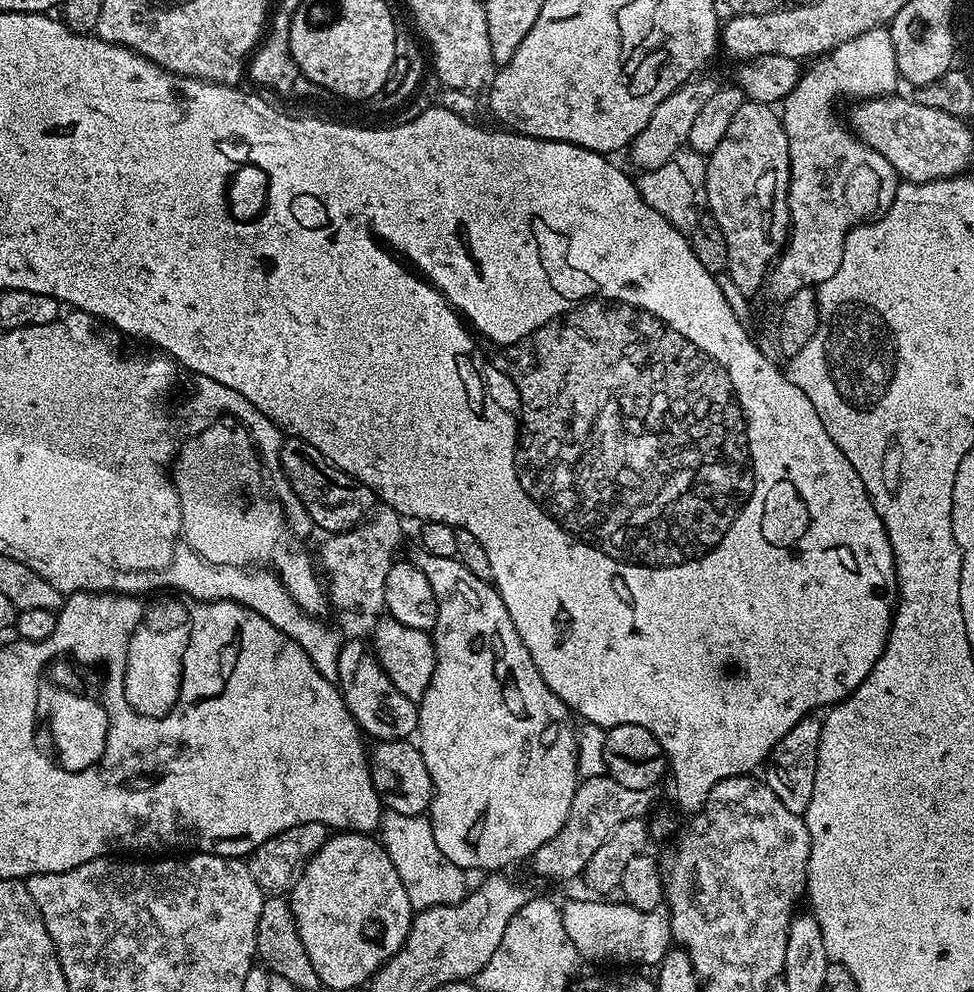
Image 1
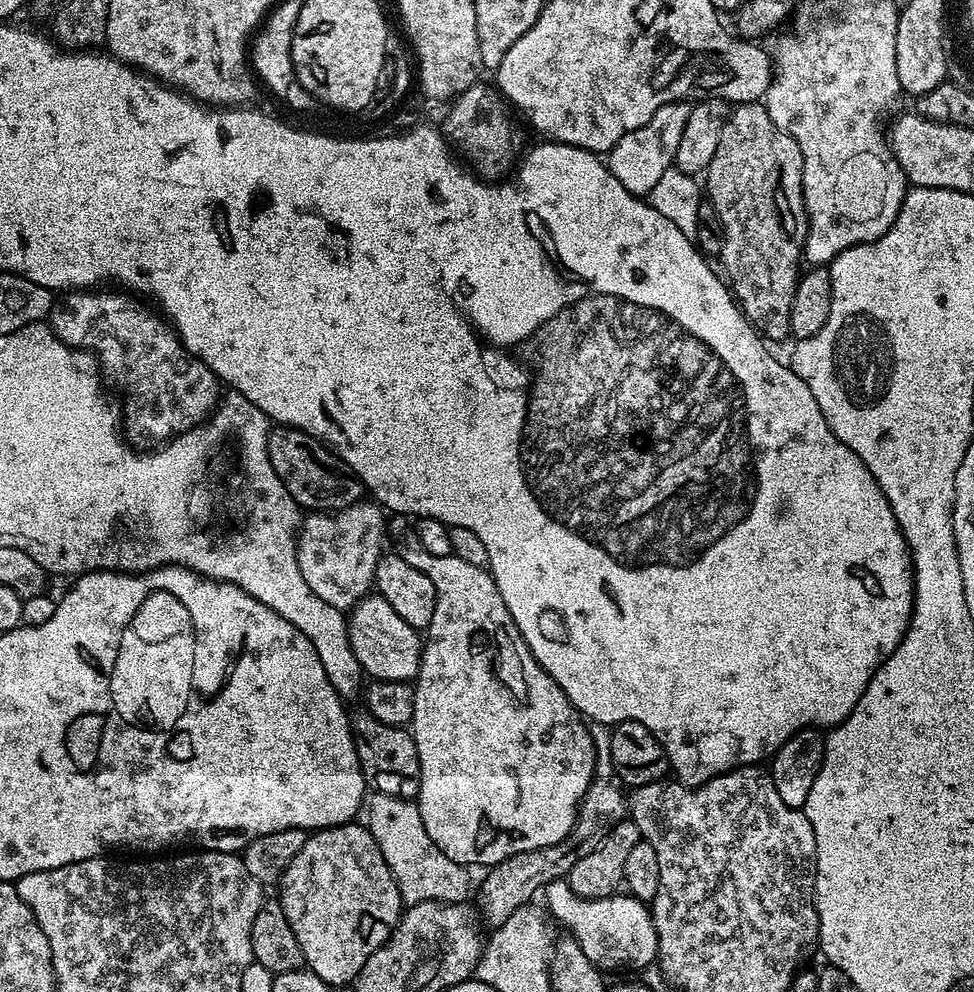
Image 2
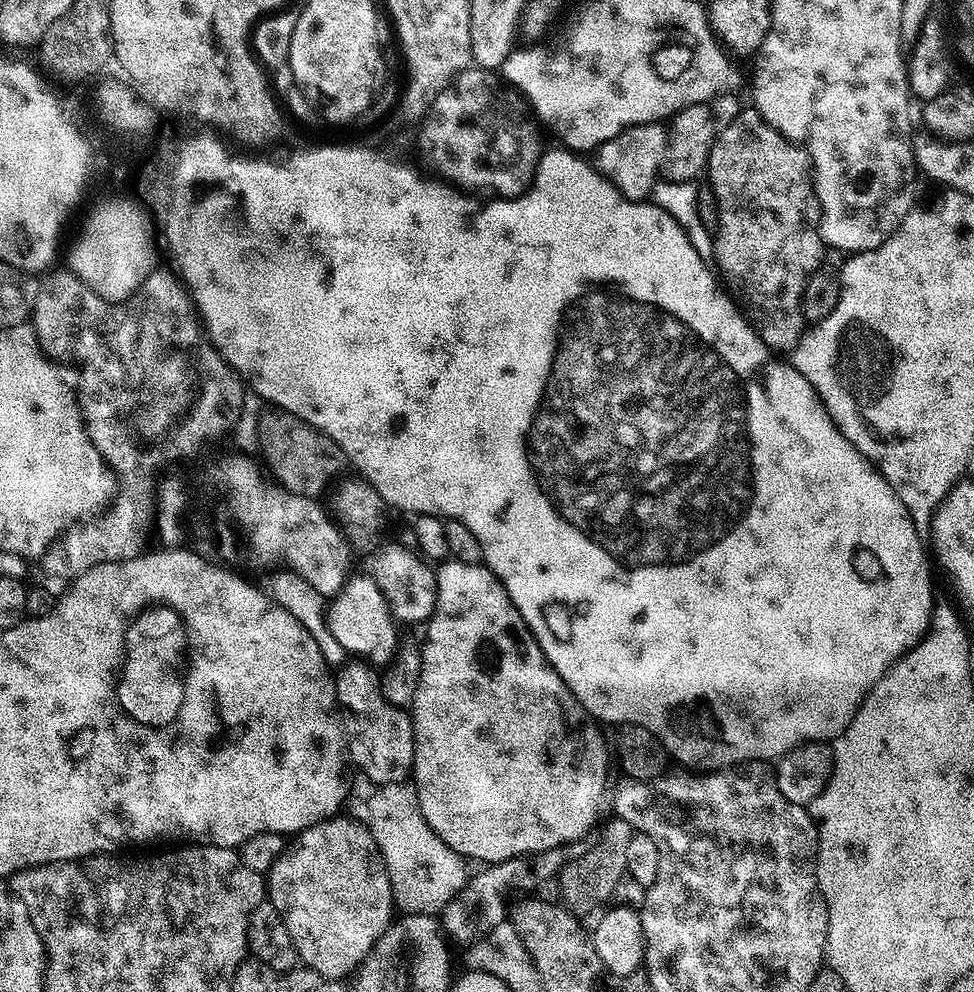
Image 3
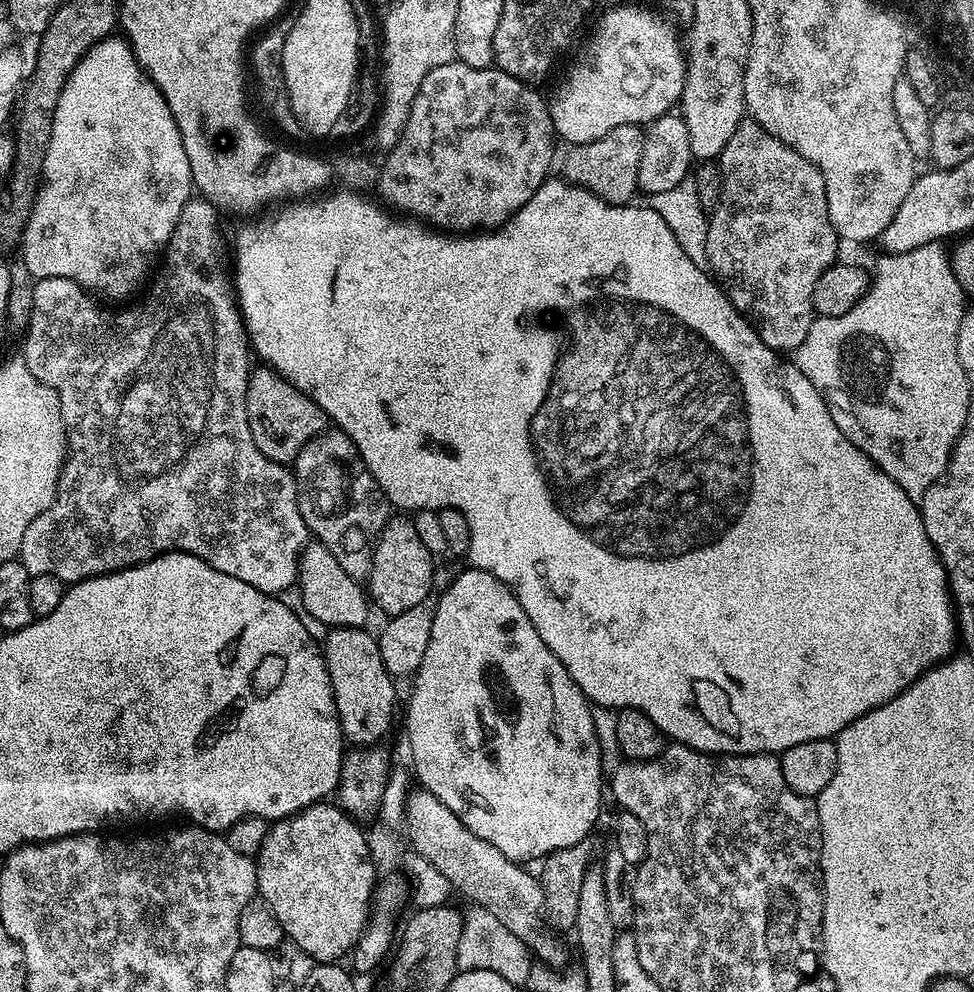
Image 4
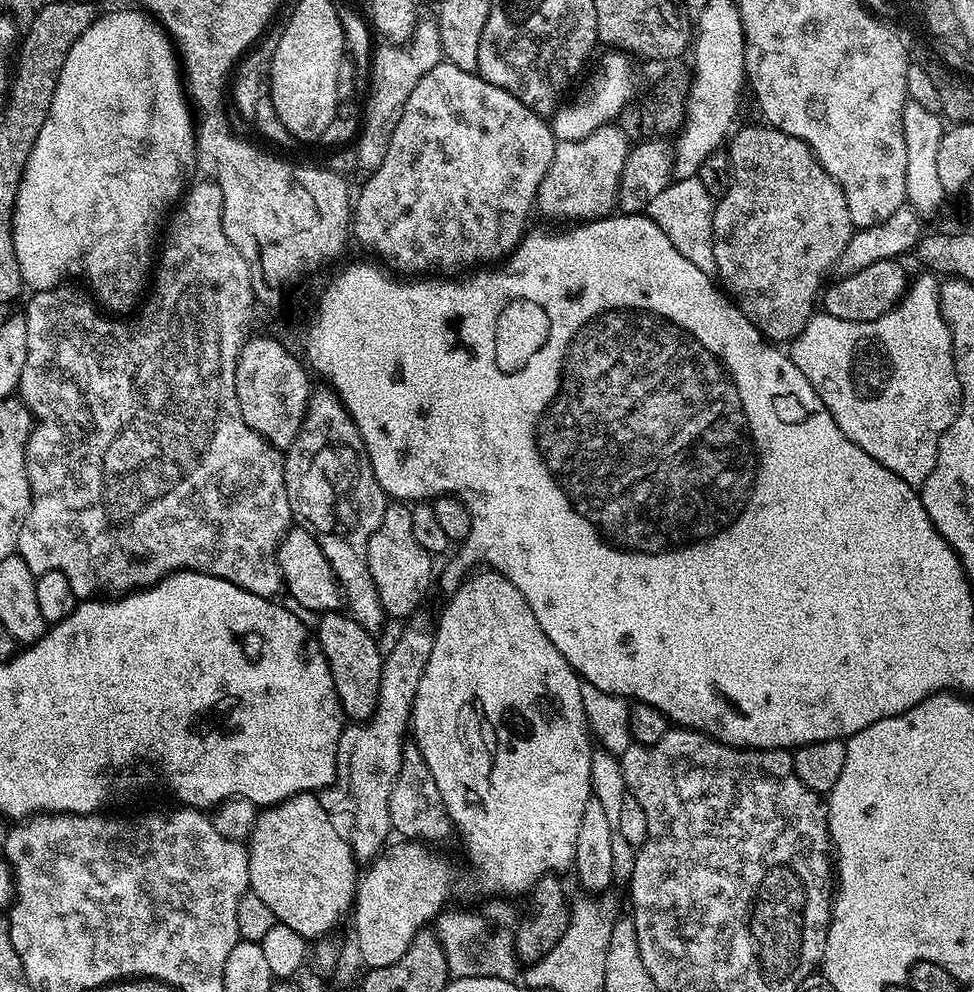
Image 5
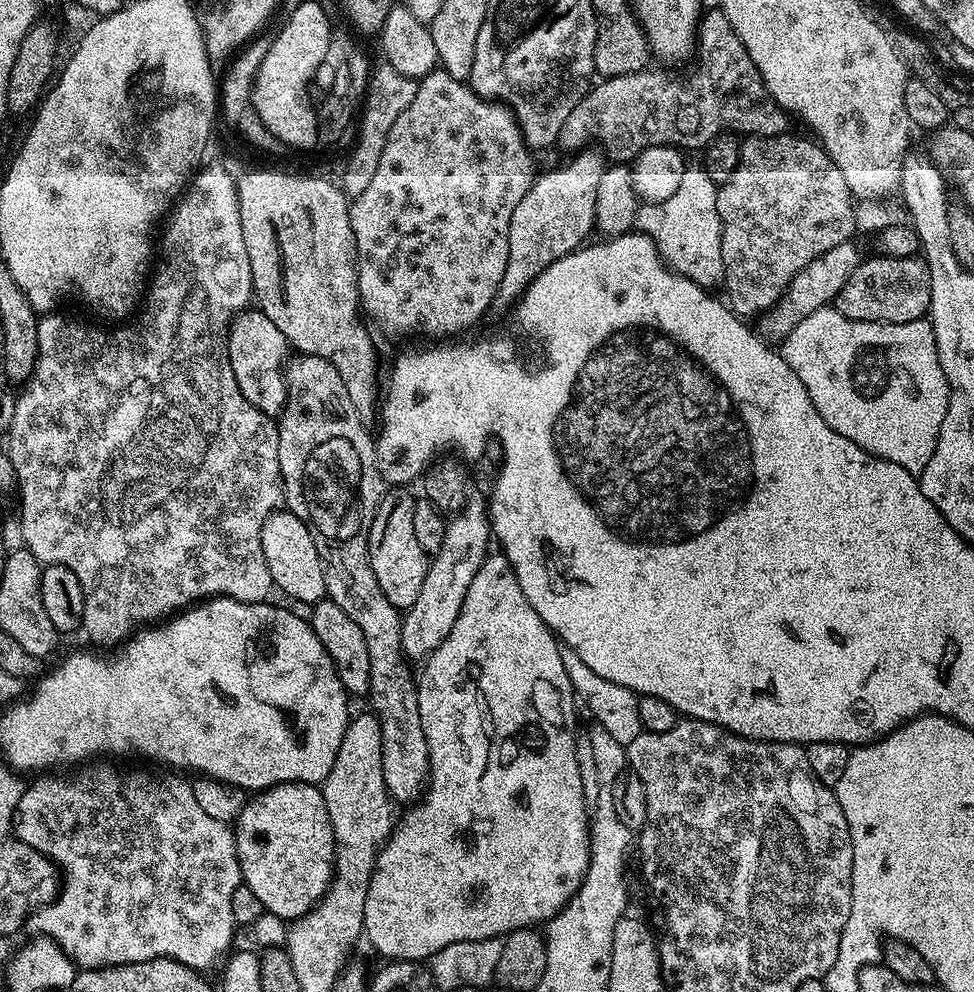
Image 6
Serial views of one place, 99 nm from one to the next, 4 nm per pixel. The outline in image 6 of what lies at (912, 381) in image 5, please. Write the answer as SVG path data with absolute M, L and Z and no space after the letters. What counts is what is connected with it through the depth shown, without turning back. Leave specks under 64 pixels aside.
M834 306L814 310L802 318L782 342L784 361L798 374L814 410L822 414L822 422L838 434L850 438L871 456L894 462L913 474L923 473L934 454L938 430L948 409L948 383L938 362L938 346L931 319L875 324L869 320L851 320L840 315Z

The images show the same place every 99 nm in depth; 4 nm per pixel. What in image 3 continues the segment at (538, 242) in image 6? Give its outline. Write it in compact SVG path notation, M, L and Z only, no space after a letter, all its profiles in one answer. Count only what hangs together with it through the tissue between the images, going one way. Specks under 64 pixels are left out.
M663 123L639 124L622 130L614 138L602 142L595 149L594 167L607 180L611 180L628 200L644 202L652 195L652 187L658 182L664 165L664 154L668 145L668 129Z

